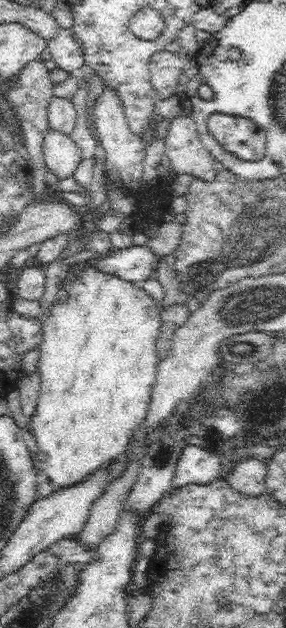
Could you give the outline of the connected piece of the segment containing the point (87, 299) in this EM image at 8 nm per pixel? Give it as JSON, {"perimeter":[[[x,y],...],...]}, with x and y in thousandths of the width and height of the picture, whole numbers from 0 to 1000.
{"perimeter":[[[329,412],[294,414],[252,424],[206,439],[206,457],[224,471],[196,475],[185,487],[171,490],[143,516],[147,541],[136,545],[129,594],[140,602],[140,627],[126,659],[112,666],[108,689],[126,699],[133,720],[126,721],[126,740],[133,740],[147,758],[185,764],[203,774],[231,774],[273,768],[297,755],[350,742],[378,731],[413,729],[430,725],[444,707],[472,696],[479,683],[503,675],[510,653],[517,653],[528,635],[531,615],[549,605],[556,570],[549,568],[549,546],[566,519],[566,508],[549,500],[542,482],[524,471],[479,452],[420,443],[399,435],[378,435],[350,425],[350,419]]]}

